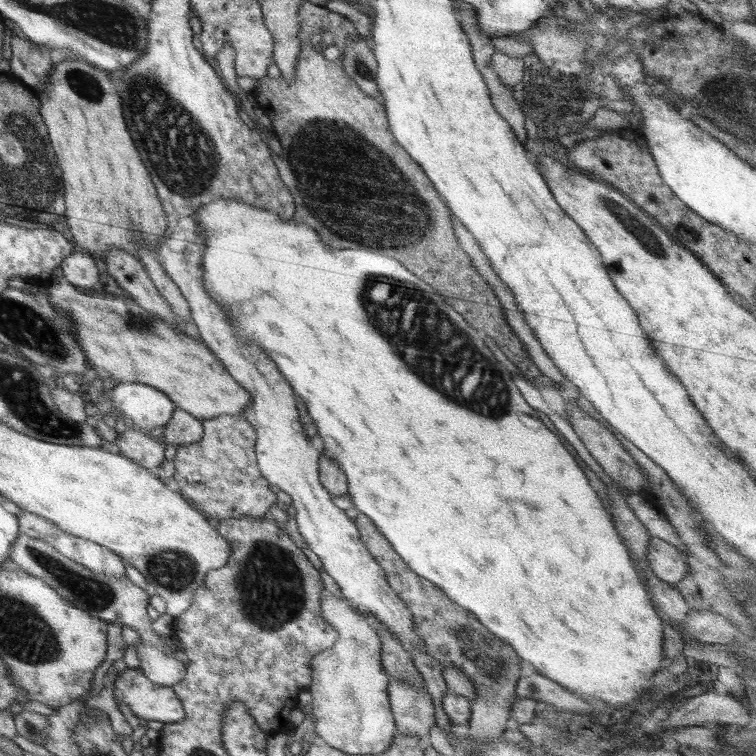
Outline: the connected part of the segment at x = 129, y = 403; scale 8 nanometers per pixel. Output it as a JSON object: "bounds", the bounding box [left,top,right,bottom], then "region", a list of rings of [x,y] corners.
{"bounds":[110,383,177,432],"region":[[[120,383],[110,395],[112,406],[144,432],[168,424],[177,410],[164,392],[141,383]]]}

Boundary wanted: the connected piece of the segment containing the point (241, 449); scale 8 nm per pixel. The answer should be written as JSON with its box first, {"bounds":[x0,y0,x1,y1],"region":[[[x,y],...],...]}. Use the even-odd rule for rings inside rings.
{"bounds":[172,415,277,523],"region":[[[222,415],[202,422],[202,438],[198,442],[177,447],[172,485],[215,523],[221,519],[243,516],[262,519],[277,502],[277,497],[270,491],[271,485],[257,467],[256,431],[243,417]]]}

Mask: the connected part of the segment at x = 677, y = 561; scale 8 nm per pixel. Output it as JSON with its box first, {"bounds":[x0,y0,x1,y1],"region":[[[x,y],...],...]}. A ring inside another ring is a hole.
{"bounds":[647,536,687,583],"region":[[[654,536],[649,538],[647,549],[647,566],[654,576],[668,583],[684,578],[687,563],[673,544]]]}

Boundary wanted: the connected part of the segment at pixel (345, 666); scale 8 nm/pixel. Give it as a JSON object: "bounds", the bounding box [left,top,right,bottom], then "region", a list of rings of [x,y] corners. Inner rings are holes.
{"bounds":[309,590,397,755],"region":[[[324,590],[320,597],[323,619],[336,630],[338,640],[330,648],[315,654],[311,660],[311,683],[309,691],[312,696],[312,708],[309,714],[316,717],[315,731],[328,745],[353,755],[375,755],[387,751],[392,746],[397,733],[393,712],[389,703],[388,685],[391,676],[383,669],[381,663],[382,641],[369,626],[367,618],[360,615],[344,601]]]}

